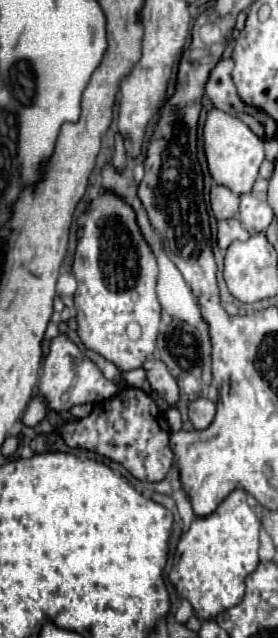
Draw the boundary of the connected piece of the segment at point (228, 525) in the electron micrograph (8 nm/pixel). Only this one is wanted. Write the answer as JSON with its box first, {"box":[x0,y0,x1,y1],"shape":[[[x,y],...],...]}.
{"box":[168,490,262,620],"shape":[[[234,490],[212,514],[194,518],[188,532],[182,534],[178,548],[174,552],[174,566],[168,574],[168,578],[174,584],[176,592],[192,604],[196,616],[200,620],[212,620],[222,610],[228,610],[228,608],[240,604],[242,596],[244,596],[244,580],[258,566],[258,536],[260,536],[262,526],[260,526],[260,520],[256,518],[254,510],[248,506],[246,496],[248,494],[244,490]]]}

